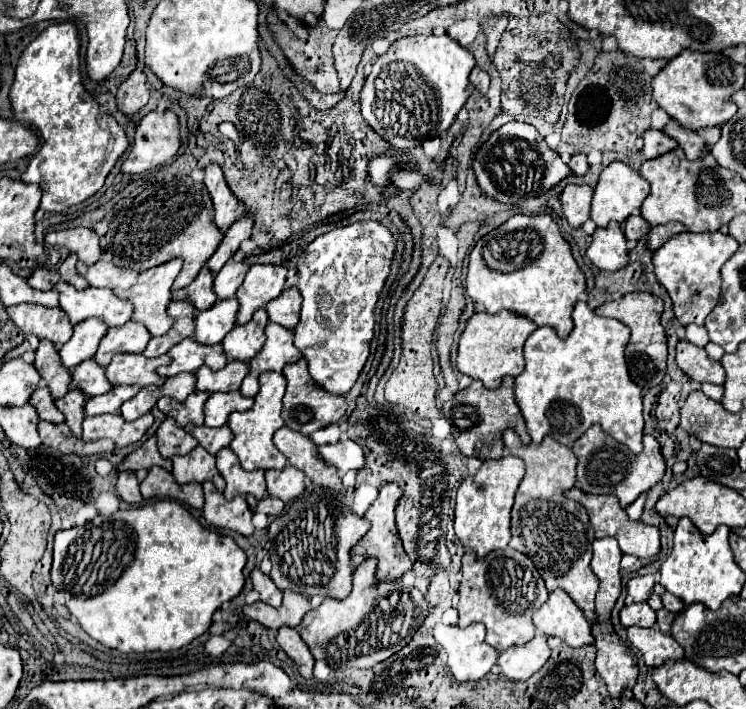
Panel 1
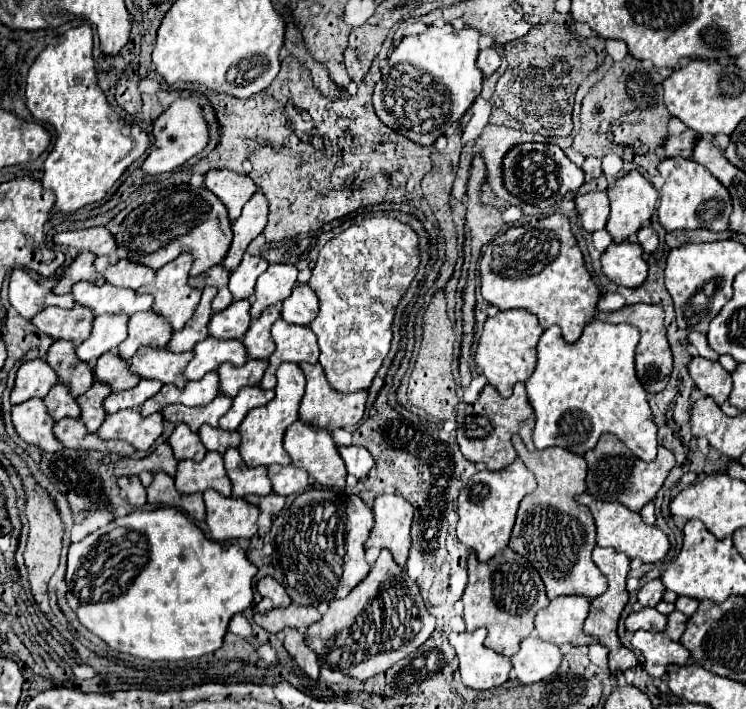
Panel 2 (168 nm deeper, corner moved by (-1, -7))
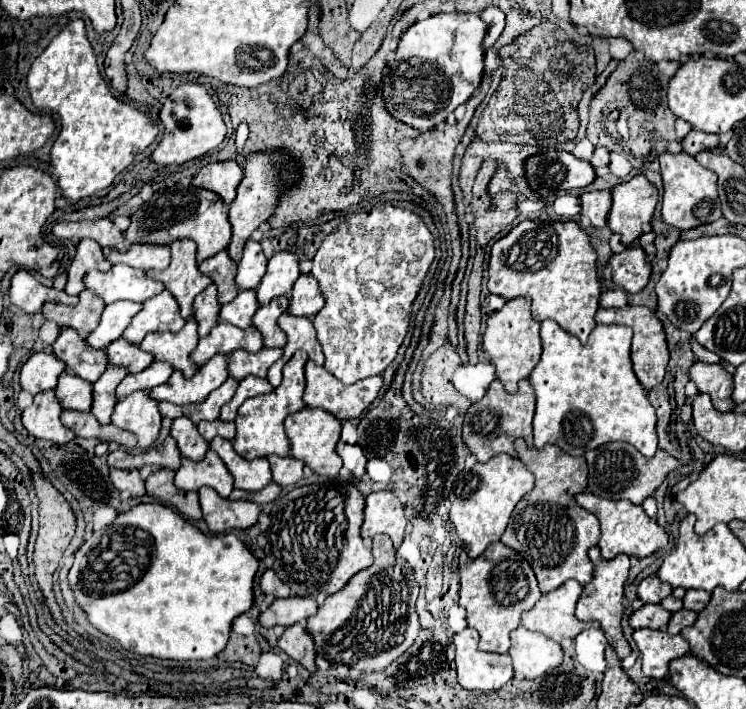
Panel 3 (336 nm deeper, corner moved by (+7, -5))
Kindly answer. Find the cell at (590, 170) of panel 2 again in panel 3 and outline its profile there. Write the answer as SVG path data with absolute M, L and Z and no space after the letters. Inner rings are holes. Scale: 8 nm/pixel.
M597 148L597 150L593 152L593 156L591 156L589 162L591 162L597 170L607 168L607 164L609 164L609 150L607 150L607 148Z

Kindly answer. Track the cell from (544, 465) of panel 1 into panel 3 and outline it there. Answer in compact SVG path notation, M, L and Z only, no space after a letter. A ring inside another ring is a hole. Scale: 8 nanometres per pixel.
M515 440L515 450L527 470L533 472L535 488L519 500L501 542L527 558L543 594L555 590L569 578L587 584L593 574L587 550L599 542L601 530L599 520L575 502L575 494L587 488L585 458L575 458L557 446L545 446L541 450L527 448L525 440Z

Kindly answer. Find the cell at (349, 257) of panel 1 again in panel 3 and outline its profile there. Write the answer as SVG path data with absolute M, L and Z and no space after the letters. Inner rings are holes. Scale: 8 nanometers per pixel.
M383 206L369 212L361 212L341 222L335 232L331 232L313 258L311 274L319 280L325 296L325 308L315 314L317 338L323 346L325 368L337 376L343 384L355 384L357 380L381 374L397 356L401 348L413 302L423 286L427 270L435 258L435 238L425 222L407 208Z

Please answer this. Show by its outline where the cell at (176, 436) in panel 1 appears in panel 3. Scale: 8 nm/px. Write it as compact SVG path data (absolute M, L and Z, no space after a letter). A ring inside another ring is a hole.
M187 416L173 420L171 436L177 440L179 450L185 458L191 458L191 460L203 460L205 458L205 454L209 450L209 442L197 432L197 426Z

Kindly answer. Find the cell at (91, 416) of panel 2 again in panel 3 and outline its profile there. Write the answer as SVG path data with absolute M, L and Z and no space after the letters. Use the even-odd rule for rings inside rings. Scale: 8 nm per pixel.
M113 366L113 368L107 368L101 374L101 378L93 384L93 408L91 410L93 410L93 416L97 416L97 420L101 424L111 422L111 414L113 414L113 408L117 404L115 390L127 374L129 374L127 368Z

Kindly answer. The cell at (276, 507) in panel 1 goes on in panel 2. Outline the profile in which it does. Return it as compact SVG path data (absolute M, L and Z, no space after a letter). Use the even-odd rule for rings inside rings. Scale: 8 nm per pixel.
M269 494L269 496L261 498L261 502L259 502L259 510L261 510L261 512L267 512L267 514L271 514L271 516L279 514L279 510L281 510L283 506L285 506L285 498L281 498L281 496L277 496L277 494Z

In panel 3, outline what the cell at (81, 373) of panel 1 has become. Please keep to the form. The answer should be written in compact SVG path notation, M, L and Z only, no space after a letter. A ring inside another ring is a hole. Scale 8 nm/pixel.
M119 338L107 346L109 362L115 366L129 368L131 374L145 370L153 362L153 354L137 348L137 344L127 342L125 338Z

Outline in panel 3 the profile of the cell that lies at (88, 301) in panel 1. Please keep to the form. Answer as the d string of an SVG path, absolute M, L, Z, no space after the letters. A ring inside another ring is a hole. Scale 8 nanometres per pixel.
M115 264L109 272L91 270L85 276L85 288L97 292L105 300L105 304L113 304L117 300L135 300L145 302L165 290L165 284L149 278L147 270L131 268L127 264Z

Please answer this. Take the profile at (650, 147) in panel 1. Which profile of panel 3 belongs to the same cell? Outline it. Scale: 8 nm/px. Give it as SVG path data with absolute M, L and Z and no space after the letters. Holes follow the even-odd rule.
M691 130L683 142L683 152L695 156L697 152L703 152L703 150L713 150L713 148L719 148L719 136L709 136L707 132L697 132L697 130Z

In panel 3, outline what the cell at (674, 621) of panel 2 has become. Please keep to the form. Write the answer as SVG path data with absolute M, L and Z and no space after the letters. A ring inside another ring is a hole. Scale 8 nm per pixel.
M683 608L683 610L679 610L679 612L675 612L675 614L671 616L671 620L669 620L669 624L667 624L667 630L669 630L671 634L679 634L685 626L693 624L695 620L697 620L697 612Z

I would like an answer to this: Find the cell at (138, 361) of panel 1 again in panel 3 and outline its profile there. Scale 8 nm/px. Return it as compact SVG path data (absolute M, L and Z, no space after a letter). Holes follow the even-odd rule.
M189 316L187 324L179 332L151 332L143 338L139 346L151 352L155 360L165 360L175 370L183 370L185 378L191 378L199 370L199 366L193 364L189 358L197 342L199 342L197 320L195 316Z

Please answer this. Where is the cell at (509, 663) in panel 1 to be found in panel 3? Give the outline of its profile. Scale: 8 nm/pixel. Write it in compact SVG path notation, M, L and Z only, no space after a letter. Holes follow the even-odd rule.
M519 626L511 632L509 656L513 658L517 676L537 678L563 662L563 648L559 642L543 636L541 632L531 632Z

